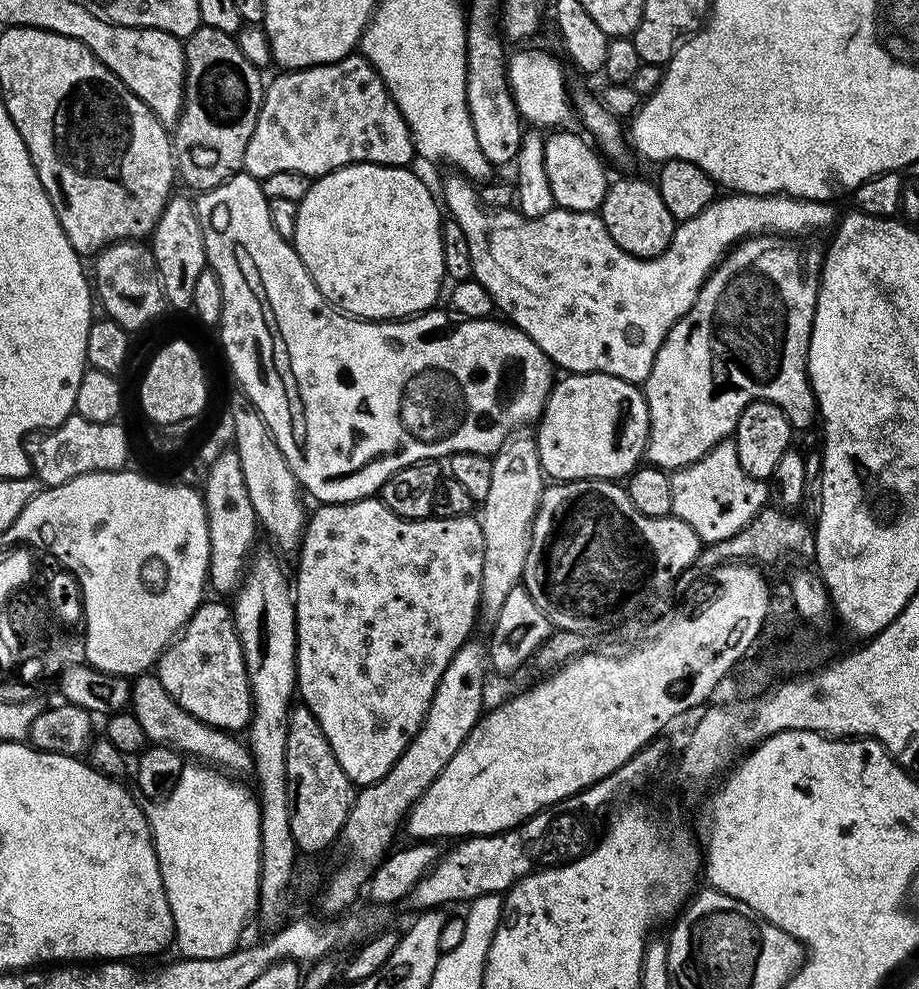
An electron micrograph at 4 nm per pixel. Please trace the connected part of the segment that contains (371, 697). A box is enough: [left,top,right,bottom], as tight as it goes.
[294,498,484,786]

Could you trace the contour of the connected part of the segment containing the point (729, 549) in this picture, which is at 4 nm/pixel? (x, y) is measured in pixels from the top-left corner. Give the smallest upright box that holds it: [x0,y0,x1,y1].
[699,506,816,566]

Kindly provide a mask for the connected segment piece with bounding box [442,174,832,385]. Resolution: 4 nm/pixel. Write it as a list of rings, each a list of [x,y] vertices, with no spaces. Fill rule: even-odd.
[[[452,174],[452,177],[445,182],[442,204],[446,209],[447,215],[451,219],[456,220],[458,226],[462,226],[462,230],[465,231],[467,245],[470,250],[470,262],[473,264],[471,279],[477,280],[480,283],[486,290],[486,294],[490,294],[493,305],[499,311],[501,308],[505,312],[503,315],[511,323],[528,333],[531,340],[548,355],[548,359],[552,361],[557,369],[565,368],[563,371],[568,374],[601,372],[602,374],[610,374],[623,380],[629,380],[629,382],[635,385],[639,385],[648,379],[650,370],[654,366],[654,358],[658,354],[662,342],[670,334],[672,327],[688,313],[690,306],[694,306],[694,302],[700,293],[700,288],[704,285],[713,268],[720,263],[726,250],[731,249],[733,245],[743,241],[745,238],[750,238],[755,234],[764,234],[769,230],[776,234],[796,234],[792,232],[806,227],[807,224],[812,228],[816,228],[819,224],[826,223],[832,216],[831,210],[828,209],[831,207],[827,203],[814,200],[798,200],[795,196],[785,196],[783,194],[778,196],[724,194],[713,200],[710,206],[706,206],[706,210],[702,210],[702,214],[698,214],[689,220],[679,221],[670,246],[660,256],[655,256],[652,260],[639,260],[636,256],[626,254],[626,250],[622,250],[616,245],[614,238],[610,238],[606,226],[602,223],[596,212],[570,212],[566,208],[556,206],[553,207],[552,211],[542,214],[538,218],[530,218],[529,216],[522,215],[518,210],[489,210],[478,203],[478,192],[474,187],[473,181],[460,174]]]

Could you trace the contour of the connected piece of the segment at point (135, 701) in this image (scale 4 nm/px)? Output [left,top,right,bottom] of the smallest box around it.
[130,674,252,772]

